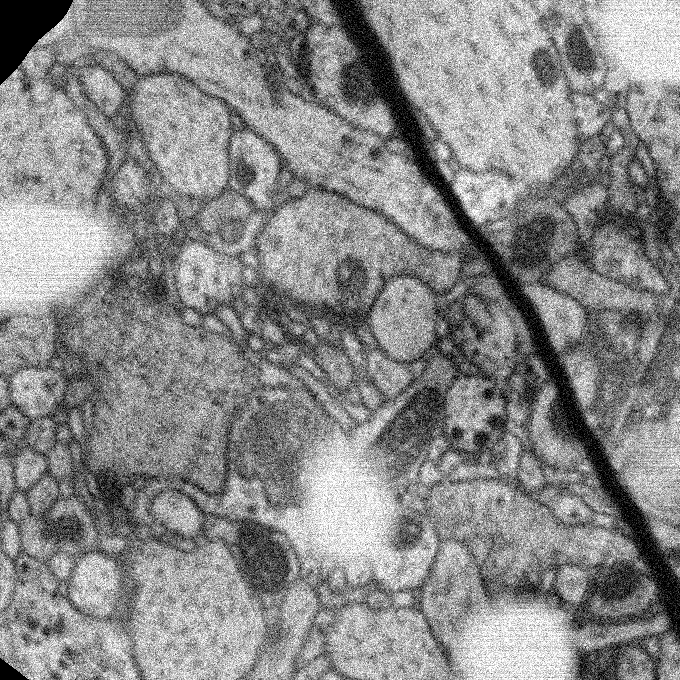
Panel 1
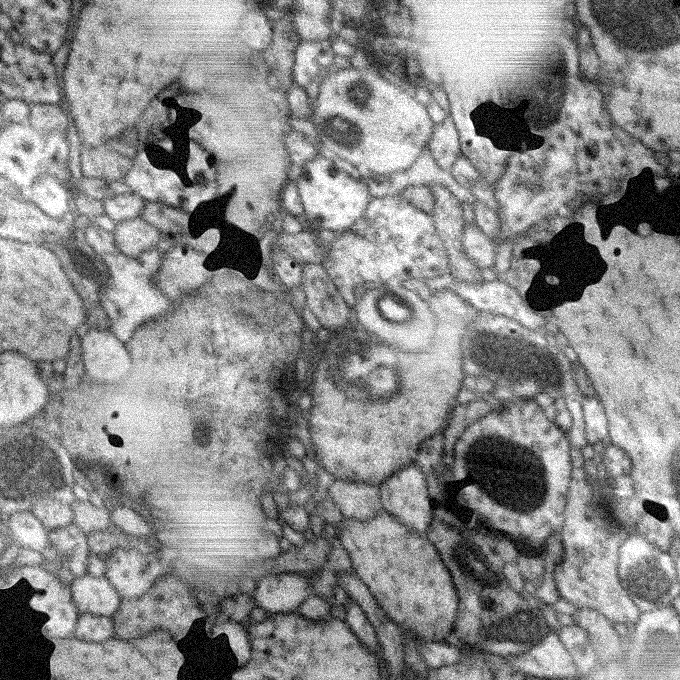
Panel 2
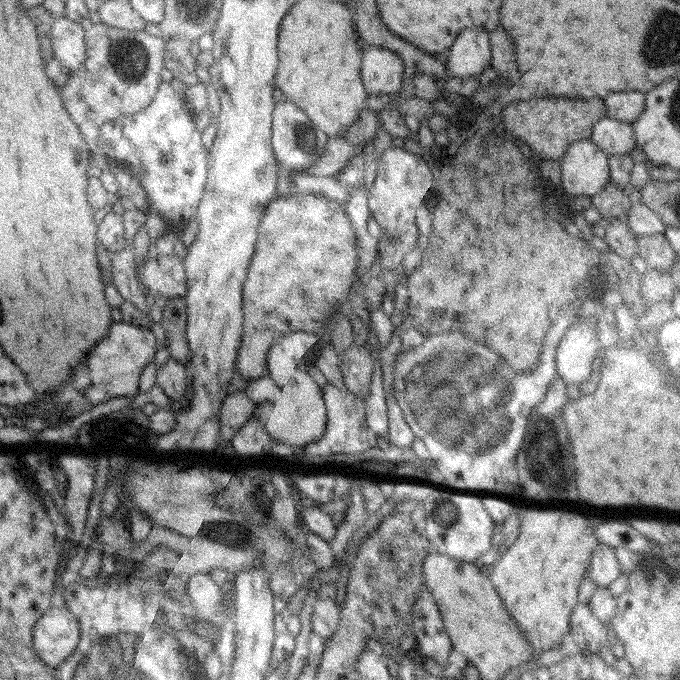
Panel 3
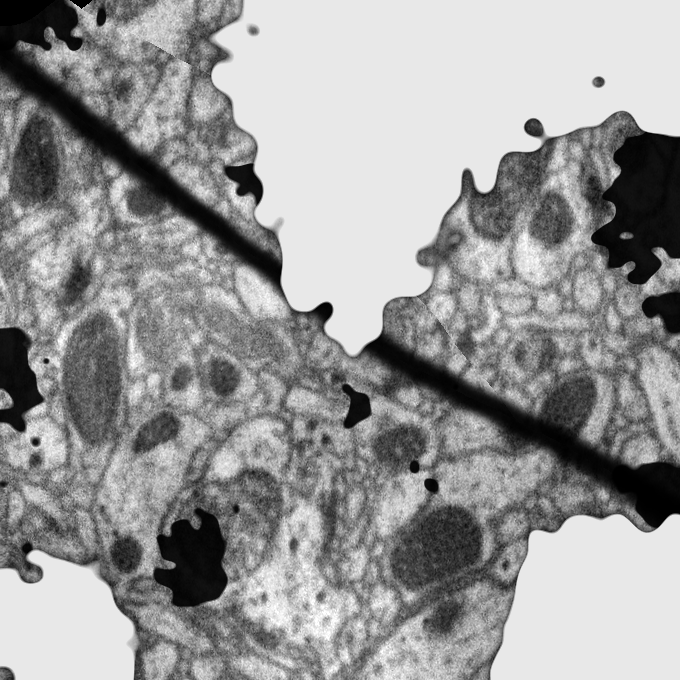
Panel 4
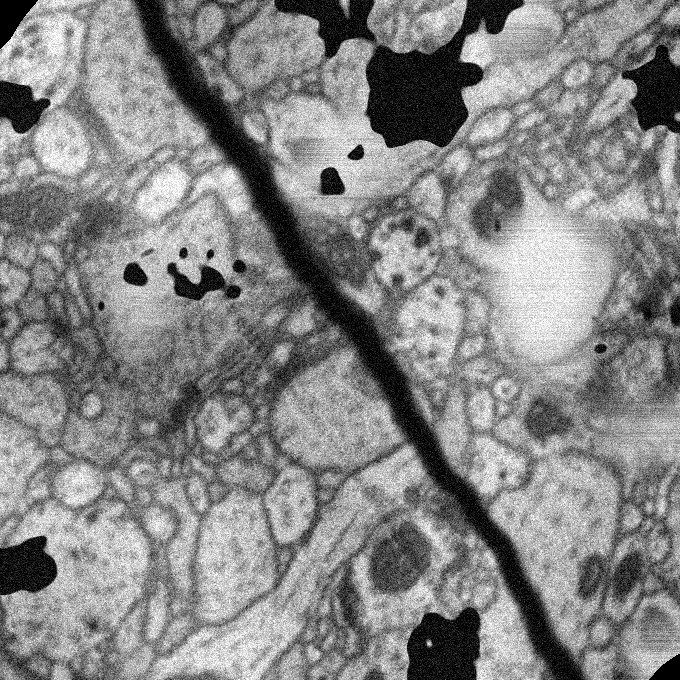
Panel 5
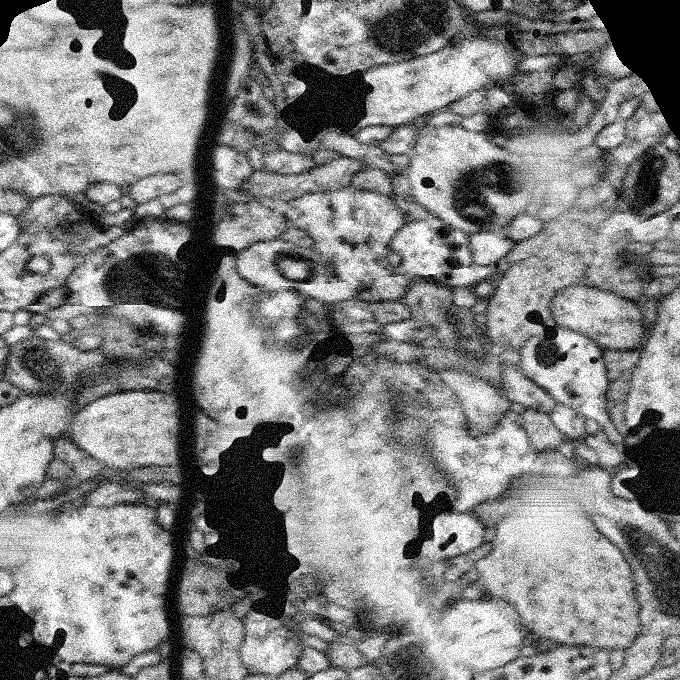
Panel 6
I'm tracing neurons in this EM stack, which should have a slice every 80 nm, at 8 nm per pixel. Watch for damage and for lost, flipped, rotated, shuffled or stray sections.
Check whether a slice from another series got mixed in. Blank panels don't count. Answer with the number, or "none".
4

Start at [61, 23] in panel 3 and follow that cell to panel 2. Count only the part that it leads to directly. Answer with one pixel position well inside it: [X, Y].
[647, 574]

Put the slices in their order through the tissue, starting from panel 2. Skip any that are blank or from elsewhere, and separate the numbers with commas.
2, 6, 5, 1, 3

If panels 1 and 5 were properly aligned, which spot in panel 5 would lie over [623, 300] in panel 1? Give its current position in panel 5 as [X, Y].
[635, 329]

